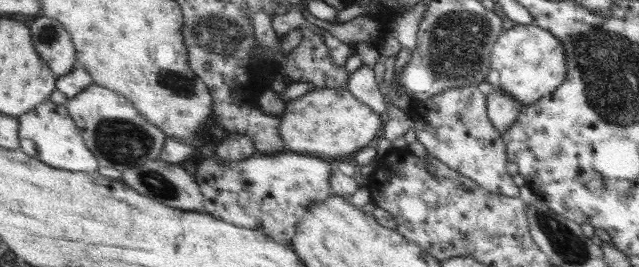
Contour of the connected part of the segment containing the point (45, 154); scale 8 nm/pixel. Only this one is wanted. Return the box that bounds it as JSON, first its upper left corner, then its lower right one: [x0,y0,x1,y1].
[18,102,99,172]

